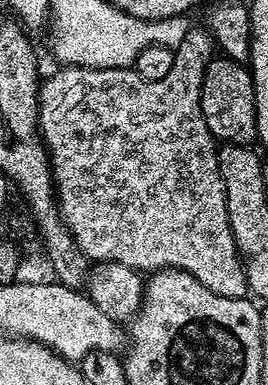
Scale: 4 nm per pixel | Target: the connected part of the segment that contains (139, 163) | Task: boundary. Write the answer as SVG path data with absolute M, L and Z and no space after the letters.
M193 27L185 35L185 39L181 39L181 43L175 48L175 58L173 59L173 67L165 74L165 79L157 79L150 81L149 79L141 79L141 75L137 75L134 68L125 69L82 69L76 65L56 68L56 73L51 78L44 80L39 87L39 135L43 139L44 145L47 146L47 152L51 158L51 171L53 180L57 190L57 200L59 203L59 212L63 214L63 222L69 227L69 231L73 235L73 239L77 243L77 247L81 247L81 251L87 256L88 262L106 263L112 261L118 265L124 265L136 271L158 271L161 269L180 269L189 275L193 275L193 279L197 279L197 283L201 283L205 287L209 287L209 291L213 291L217 295L225 295L226 297L247 297L249 290L247 287L247 272L243 270L243 263L239 260L239 252L235 246L233 239L233 231L229 227L229 211L227 210L227 200L225 199L225 183L221 179L221 171L219 170L219 150L217 142L211 136L209 127L205 123L205 115L201 115L201 83L205 79L205 67L209 67L211 58L216 56L217 46L210 35L210 32L203 27Z

